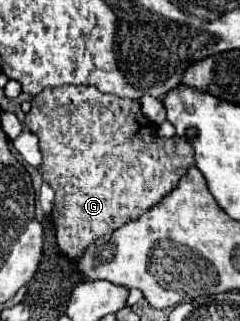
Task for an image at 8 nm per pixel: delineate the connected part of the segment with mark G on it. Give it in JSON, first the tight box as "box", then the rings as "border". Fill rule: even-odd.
{"box":[25,87,193,259],"border":[[[51,87],[43,89],[31,99],[31,111],[25,115],[25,125],[39,139],[43,163],[41,177],[55,191],[53,203],[53,225],[57,231],[59,249],[79,259],[83,251],[105,233],[135,221],[141,213],[157,205],[167,193],[171,193],[179,179],[193,165],[193,147],[183,137],[157,137],[157,125],[151,123],[143,111],[139,99],[115,97],[97,91],[97,87]]]}

